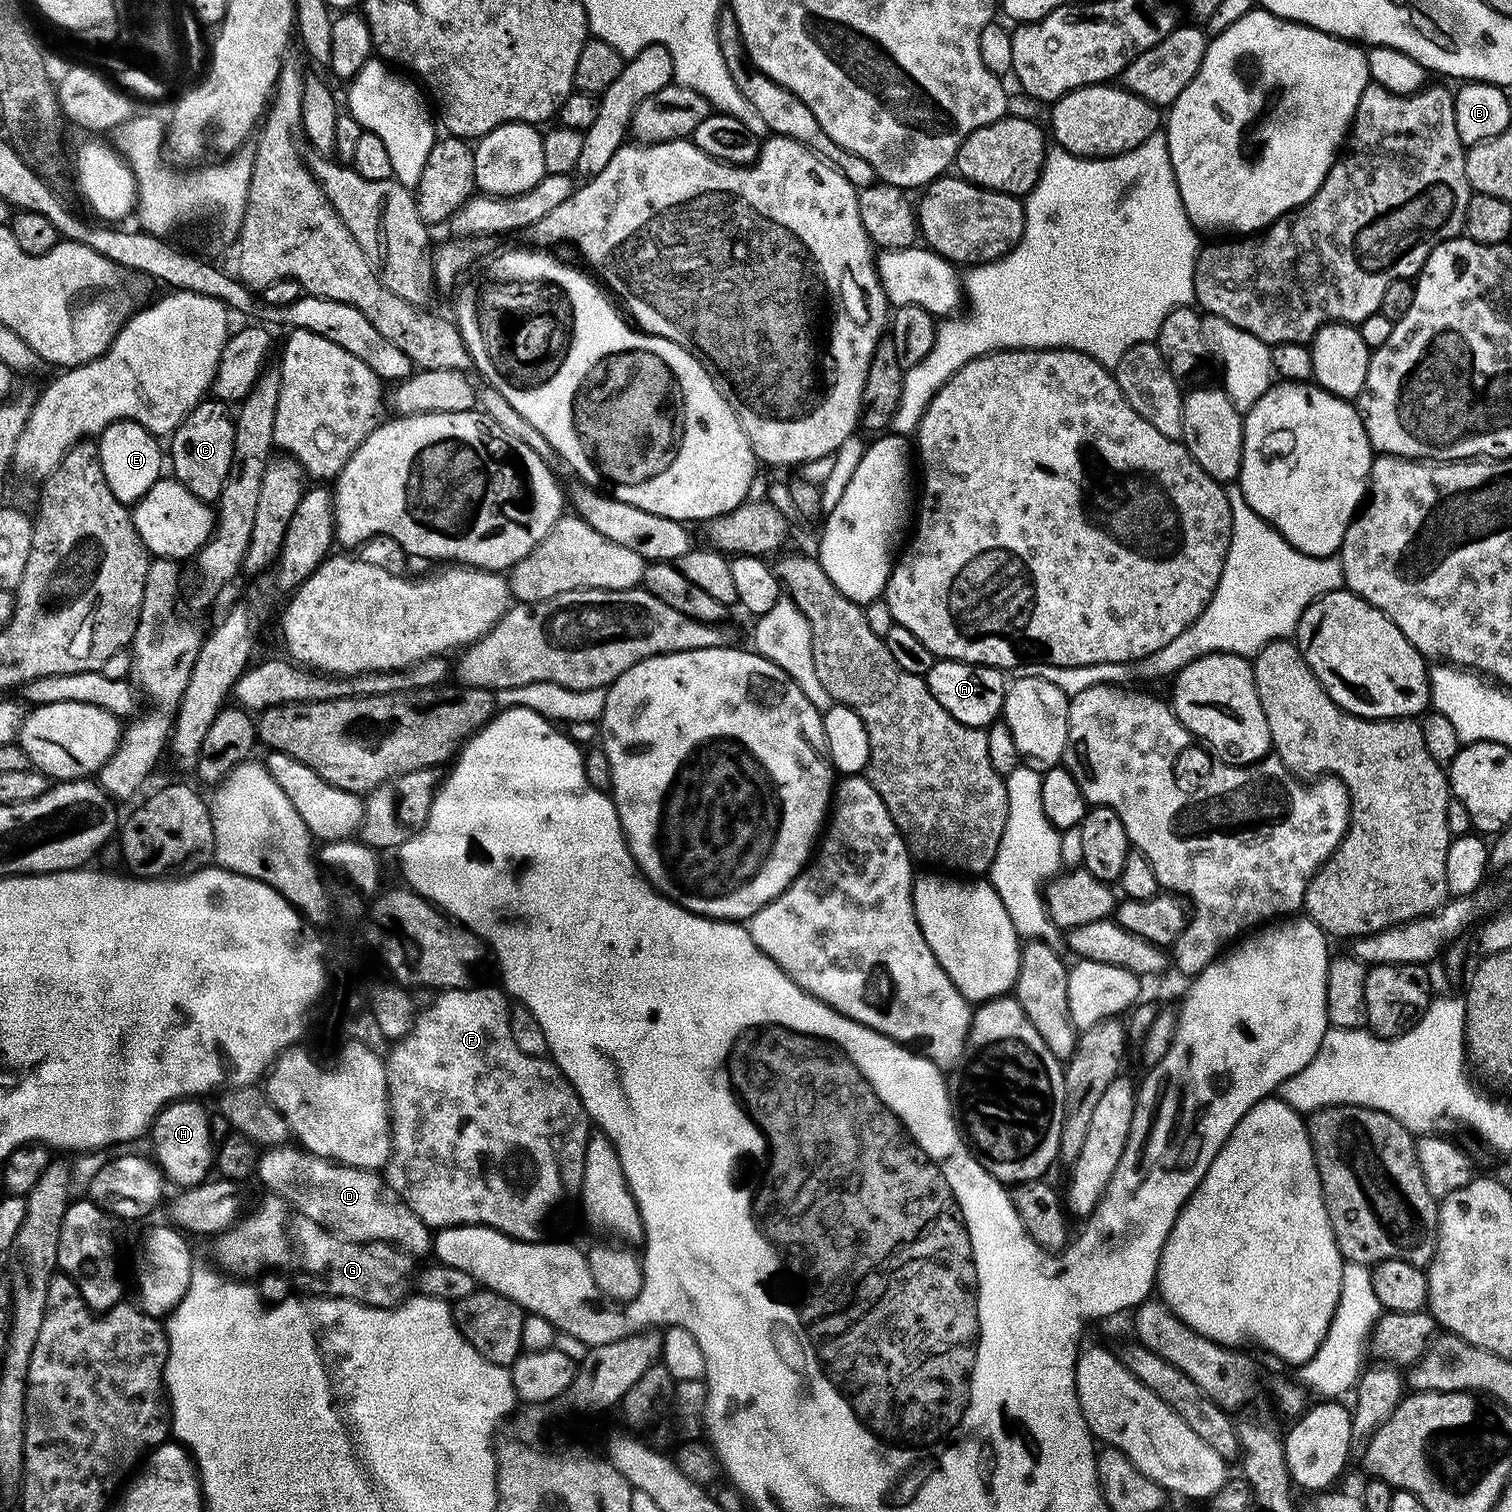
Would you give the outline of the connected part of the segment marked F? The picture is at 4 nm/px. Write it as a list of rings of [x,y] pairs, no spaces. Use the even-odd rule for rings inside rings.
[[[469,986],[469,987],[467,987],[467,988],[446,988],[446,989],[443,989],[443,991],[441,991],[441,992],[440,992],[440,993],[439,993],[439,995],[437,995],[437,996],[440,996],[440,997],[438,997],[438,998],[437,998],[437,1000],[436,1000],[436,1001],[434,1001],[434,1002],[433,1002],[433,1004],[432,1004],[432,1005],[430,1005],[430,1006],[429,1006],[429,1008],[428,1008],[428,1009],[426,1009],[426,1010],[425,1010],[425,1012],[424,1012],[424,1009],[423,1009],[423,1011],[421,1011],[421,1012],[420,1012],[420,1013],[419,1013],[419,1015],[417,1015],[417,1018],[416,1018],[416,1023],[415,1023],[415,1024],[414,1024],[414,1025],[413,1025],[413,1028],[412,1028],[412,1029],[411,1029],[411,1031],[410,1031],[410,1032],[409,1032],[409,1033],[408,1033],[408,1035],[407,1035],[407,1036],[405,1036],[405,1037],[404,1037],[404,1039],[402,1039],[402,1040],[400,1040],[400,1041],[397,1041],[397,1042],[396,1042],[396,1043],[393,1043],[393,1044],[392,1044],[392,1045],[391,1045],[391,1048],[392,1048],[392,1053],[390,1053],[390,1054],[389,1054],[389,1053],[387,1053],[387,1056],[386,1056],[386,1063],[387,1063],[387,1065],[388,1065],[388,1070],[389,1070],[389,1073],[390,1073],[390,1088],[391,1088],[391,1091],[392,1091],[392,1093],[391,1093],[391,1113],[392,1113],[392,1150],[393,1150],[393,1156],[392,1156],[392,1158],[391,1158],[391,1160],[390,1160],[390,1161],[389,1161],[389,1164],[388,1164],[388,1167],[387,1167],[387,1170],[386,1170],[386,1181],[387,1181],[387,1183],[388,1183],[388,1185],[390,1185],[390,1186],[391,1186],[391,1187],[392,1187],[392,1188],[393,1188],[393,1189],[394,1189],[394,1190],[395,1190],[395,1191],[396,1191],[396,1192],[397,1192],[397,1194],[399,1194],[399,1195],[400,1195],[400,1196],[401,1196],[401,1198],[402,1198],[402,1199],[403,1199],[403,1200],[404,1200],[404,1202],[405,1202],[405,1204],[406,1204],[406,1206],[408,1206],[408,1207],[409,1207],[409,1208],[410,1208],[410,1210],[412,1210],[412,1211],[413,1211],[413,1212],[414,1212],[414,1214],[416,1214],[416,1215],[417,1215],[417,1216],[418,1216],[418,1218],[420,1218],[420,1219],[422,1219],[422,1220],[424,1220],[424,1223],[425,1223],[425,1224],[427,1224],[427,1225],[428,1225],[428,1226],[429,1226],[429,1228],[430,1228],[430,1229],[432,1229],[432,1230],[439,1230],[439,1229],[441,1229],[441,1228],[459,1228],[459,1227],[460,1227],[460,1225],[461,1225],[461,1224],[483,1224],[483,1225],[485,1225],[485,1226],[490,1226],[490,1227],[492,1227],[492,1228],[493,1228],[493,1229],[494,1229],[494,1230],[498,1230],[498,1231],[499,1231],[499,1232],[505,1232],[505,1234],[507,1234],[507,1235],[508,1235],[508,1236],[512,1236],[512,1237],[513,1237],[513,1238],[514,1238],[514,1239],[516,1239],[516,1240],[531,1240],[531,1241],[533,1241],[533,1242],[552,1242],[552,1241],[555,1241],[555,1240],[556,1240],[556,1239],[557,1239],[557,1238],[556,1238],[556,1237],[555,1237],[555,1236],[560,1236],[560,1235],[562,1235],[562,1234],[563,1234],[563,1232],[564,1232],[564,1231],[566,1231],[566,1230],[567,1230],[567,1228],[568,1228],[568,1227],[570,1227],[570,1226],[571,1226],[571,1224],[572,1224],[572,1215],[574,1215],[574,1214],[575,1214],[575,1212],[578,1212],[578,1197],[579,1197],[579,1196],[580,1196],[580,1187],[581,1187],[581,1186],[582,1186],[582,1178],[583,1178],[583,1177],[584,1177],[584,1159],[585,1159],[585,1158],[586,1158],[586,1150],[587,1150],[587,1146],[588,1146],[588,1138],[589,1138],[589,1135],[590,1135],[590,1117],[589,1117],[589,1115],[588,1115],[588,1111],[587,1111],[587,1110],[586,1110],[586,1109],[585,1109],[585,1108],[584,1108],[584,1106],[583,1106],[583,1104],[582,1104],[582,1102],[581,1102],[581,1101],[580,1101],[580,1098],[579,1098],[579,1096],[578,1096],[578,1094],[577,1094],[577,1093],[576,1093],[576,1090],[575,1090],[575,1088],[573,1088],[573,1086],[572,1086],[572,1084],[571,1084],[571,1083],[570,1083],[570,1082],[569,1082],[569,1080],[568,1080],[568,1079],[567,1079],[567,1077],[565,1077],[565,1076],[564,1076],[564,1071],[563,1071],[563,1069],[561,1069],[561,1068],[560,1068],[560,1067],[559,1067],[559,1065],[557,1065],[557,1064],[556,1064],[556,1061],[555,1061],[555,1060],[553,1060],[553,1059],[551,1059],[551,1058],[545,1058],[545,1060],[543,1060],[543,1058],[542,1058],[542,1057],[540,1057],[540,1056],[531,1056],[531,1054],[530,1054],[530,1053],[528,1053],[528,1052],[523,1052],[523,1050],[522,1050],[522,1049],[520,1049],[520,1044],[519,1044],[519,1042],[518,1042],[518,1041],[516,1041],[516,1036],[515,1036],[515,1034],[514,1034],[514,1033],[512,1033],[512,1008],[511,1008],[511,1006],[510,1006],[510,1005],[508,1005],[508,1003],[510,1003],[510,1000],[509,1000],[509,997],[508,997],[508,996],[507,996],[507,995],[505,995],[505,993],[504,993],[504,992],[503,992],[503,991],[501,991],[501,989],[500,989],[500,988],[499,988],[499,987],[497,987],[497,988],[498,988],[498,989],[496,989],[496,988],[476,988],[476,987],[477,987],[477,986]],[[536,1136],[554,1136],[554,1138],[552,1138],[552,1142],[554,1142],[554,1146],[552,1146],[552,1150],[548,1150],[548,1156],[550,1156],[550,1160],[552,1160],[552,1164],[556,1164],[556,1170],[554,1170],[554,1172],[552,1172],[552,1174],[542,1174],[542,1170],[540,1170],[540,1168],[542,1168],[542,1166],[540,1166],[540,1160],[538,1160],[538,1156],[536,1156],[536,1152],[534,1152],[534,1150],[530,1150],[530,1148],[528,1148],[528,1146],[526,1146],[526,1144],[530,1144],[530,1142],[532,1142],[532,1140],[534,1140],[534,1138],[536,1138]],[[568,1136],[574,1136],[574,1138],[576,1138],[576,1140],[570,1140],[570,1142],[574,1142],[574,1146],[576,1146],[576,1150],[574,1150],[574,1152],[572,1152],[572,1150],[570,1150],[570,1152],[568,1152]],[[570,1164],[572,1164],[572,1168],[574,1168],[574,1170],[578,1170],[578,1176],[572,1176],[572,1178],[578,1178],[578,1180],[570,1180],[570,1178],[568,1178],[568,1172],[570,1172],[570,1170],[572,1170],[572,1168],[568,1168],[568,1166],[570,1166]]]

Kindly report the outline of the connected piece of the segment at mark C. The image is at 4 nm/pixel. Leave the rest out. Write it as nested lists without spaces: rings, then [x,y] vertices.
[[[205,398],[189,412],[186,419],[171,433],[172,440],[172,472],[171,475],[186,486],[199,500],[216,502],[223,488],[223,481],[230,470],[231,451],[234,450],[235,426],[233,417],[228,416],[229,405],[215,398]]]

